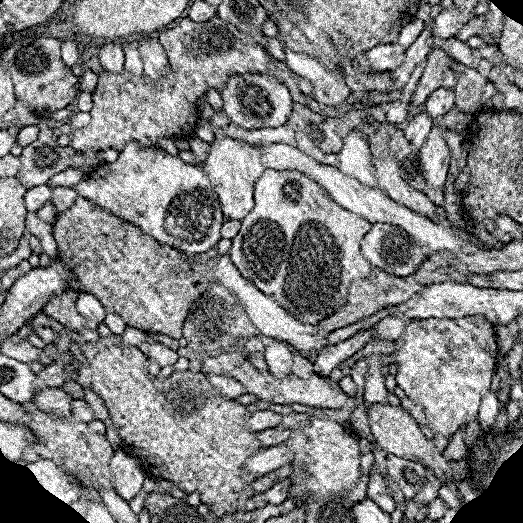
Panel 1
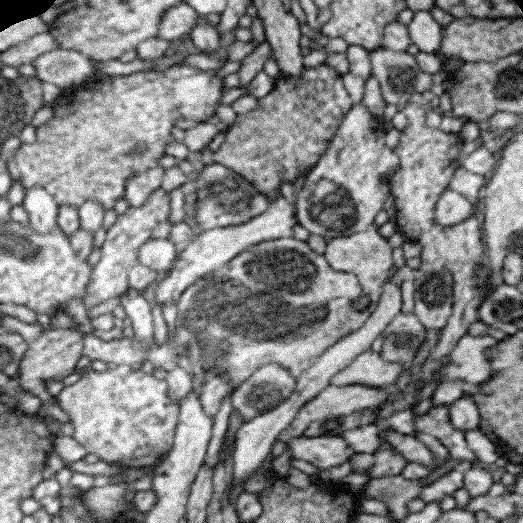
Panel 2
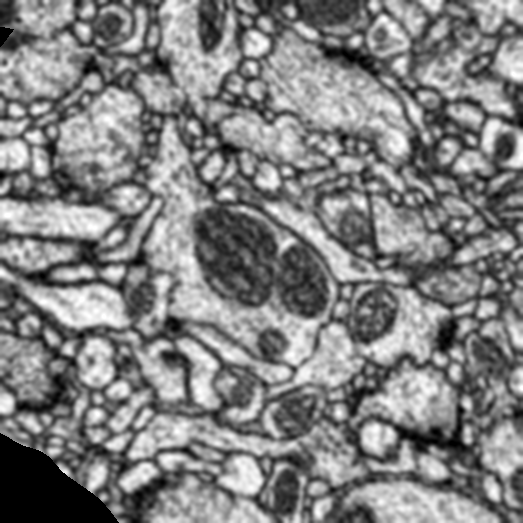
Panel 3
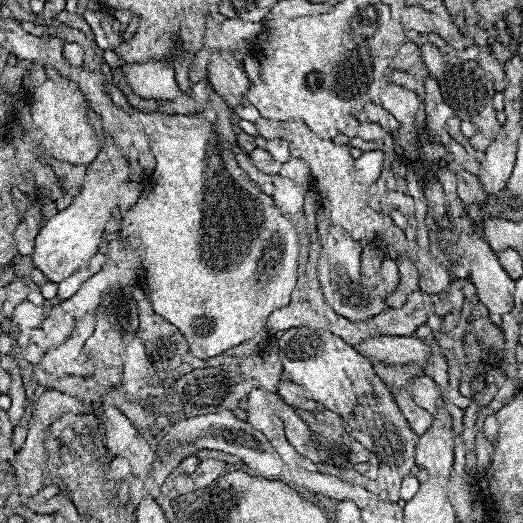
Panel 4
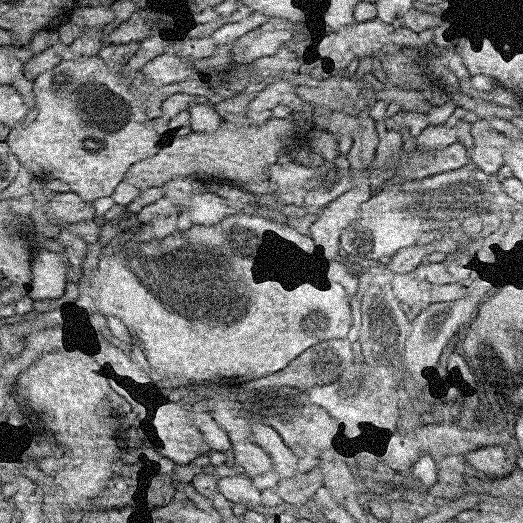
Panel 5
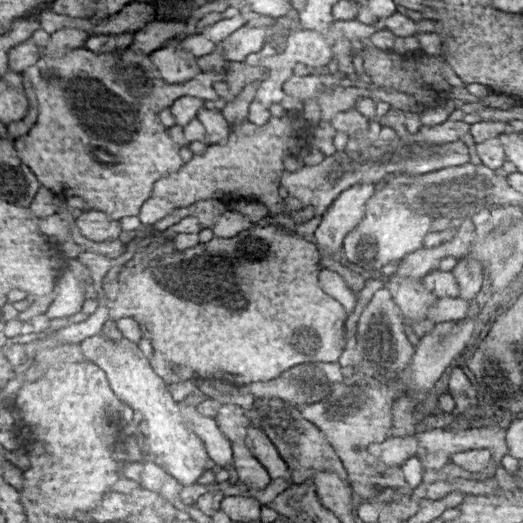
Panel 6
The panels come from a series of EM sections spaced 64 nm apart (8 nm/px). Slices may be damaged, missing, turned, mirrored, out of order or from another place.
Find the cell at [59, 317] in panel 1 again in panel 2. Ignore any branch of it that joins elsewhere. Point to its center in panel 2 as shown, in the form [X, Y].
[251, 65]

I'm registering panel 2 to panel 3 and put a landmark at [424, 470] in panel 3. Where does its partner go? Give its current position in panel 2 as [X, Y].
[476, 171]

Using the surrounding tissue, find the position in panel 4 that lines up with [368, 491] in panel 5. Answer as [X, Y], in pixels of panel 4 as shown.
[78, 434]

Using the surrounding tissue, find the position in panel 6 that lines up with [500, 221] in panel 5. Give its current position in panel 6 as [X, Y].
[511, 219]

